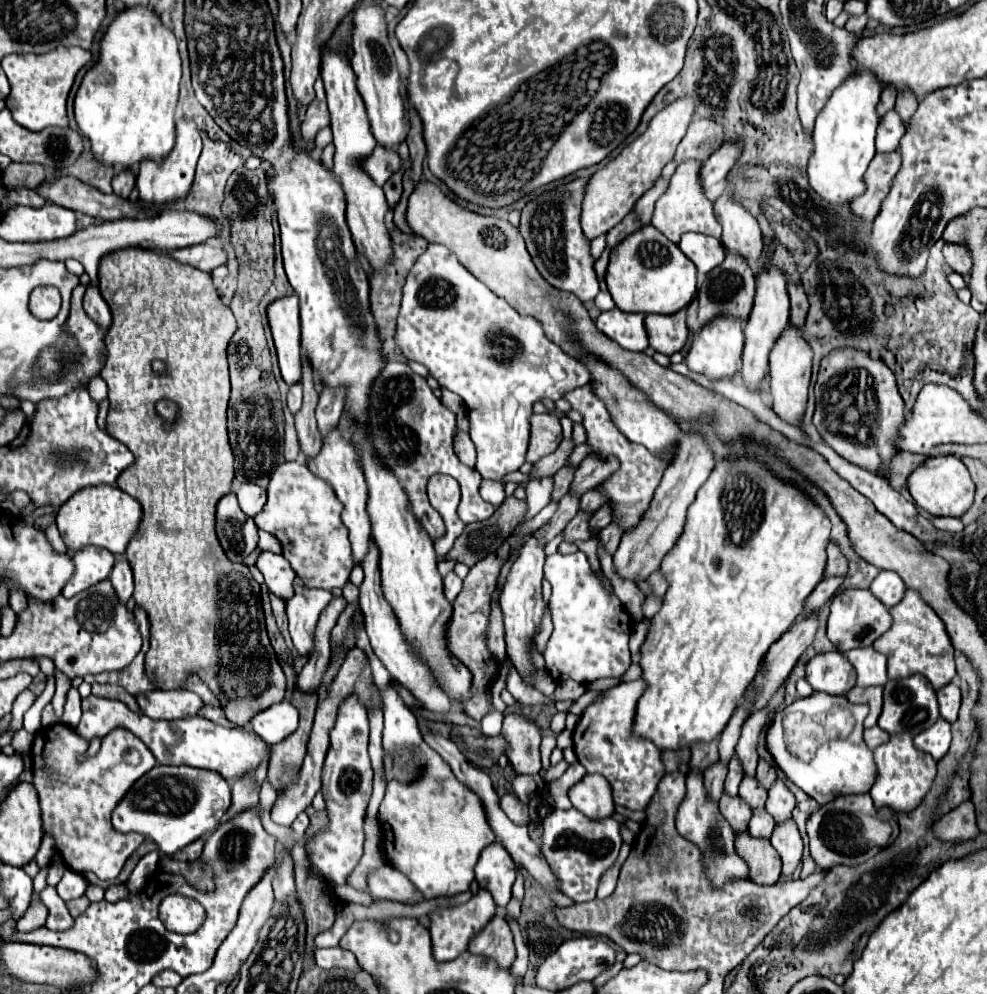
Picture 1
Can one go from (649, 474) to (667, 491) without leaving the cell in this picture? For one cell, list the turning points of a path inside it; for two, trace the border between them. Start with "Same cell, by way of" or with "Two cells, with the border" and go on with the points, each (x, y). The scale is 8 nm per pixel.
Two cells, with the border (623, 534), (627, 534), (634, 530), (634, 528), (637, 528), (648, 513), (655, 491), (662, 481), (666, 468), (677, 457), (676, 449)

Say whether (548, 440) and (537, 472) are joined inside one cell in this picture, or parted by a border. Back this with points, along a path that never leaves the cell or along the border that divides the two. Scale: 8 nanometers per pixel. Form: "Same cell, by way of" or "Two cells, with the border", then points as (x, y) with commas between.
Two cells, with the border (533, 465), (540, 458), (554, 452), (563, 440)

